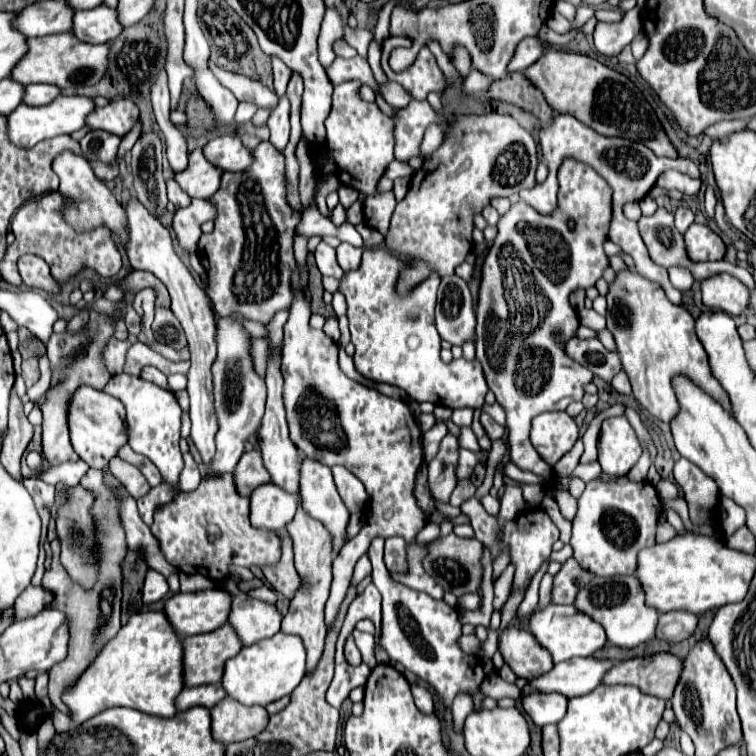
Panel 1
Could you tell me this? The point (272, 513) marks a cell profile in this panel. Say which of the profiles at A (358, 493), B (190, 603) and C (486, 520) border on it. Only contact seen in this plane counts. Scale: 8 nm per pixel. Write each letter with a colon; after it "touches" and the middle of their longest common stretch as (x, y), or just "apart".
A: apart
B: apart
C: apart

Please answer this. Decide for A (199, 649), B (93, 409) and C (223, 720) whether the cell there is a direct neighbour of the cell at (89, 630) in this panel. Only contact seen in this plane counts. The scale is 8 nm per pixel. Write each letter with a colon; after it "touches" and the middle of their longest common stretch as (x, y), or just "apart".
A: apart
B: touches (97, 468)
C: apart

